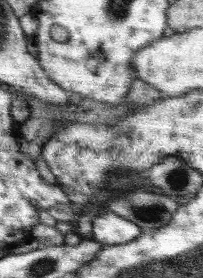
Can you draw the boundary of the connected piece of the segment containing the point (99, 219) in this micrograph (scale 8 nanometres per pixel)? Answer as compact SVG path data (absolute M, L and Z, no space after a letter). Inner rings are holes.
M105 210L92 220L91 235L104 246L120 245L134 241L142 233L141 226L130 223L124 217ZM104 213L104 215L102 215Z

